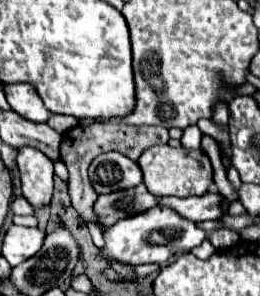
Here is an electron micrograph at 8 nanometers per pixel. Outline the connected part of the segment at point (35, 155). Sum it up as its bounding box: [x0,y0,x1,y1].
[16,146,54,208]

